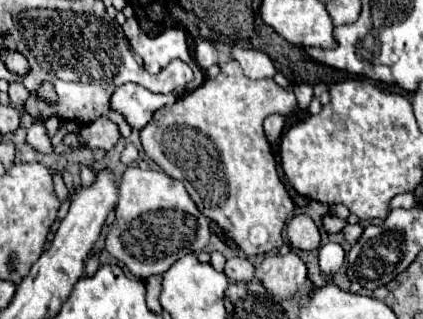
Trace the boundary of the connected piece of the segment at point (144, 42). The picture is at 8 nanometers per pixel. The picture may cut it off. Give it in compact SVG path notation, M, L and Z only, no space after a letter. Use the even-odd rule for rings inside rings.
M131 17L125 21L123 31L125 31L125 37L129 39L133 51L143 57L143 65L147 71L161 71L169 61L181 59L195 73L191 89L197 89L205 81L205 73L195 65L195 61L191 57L183 29L165 29L163 33L149 37L141 31L135 17Z

